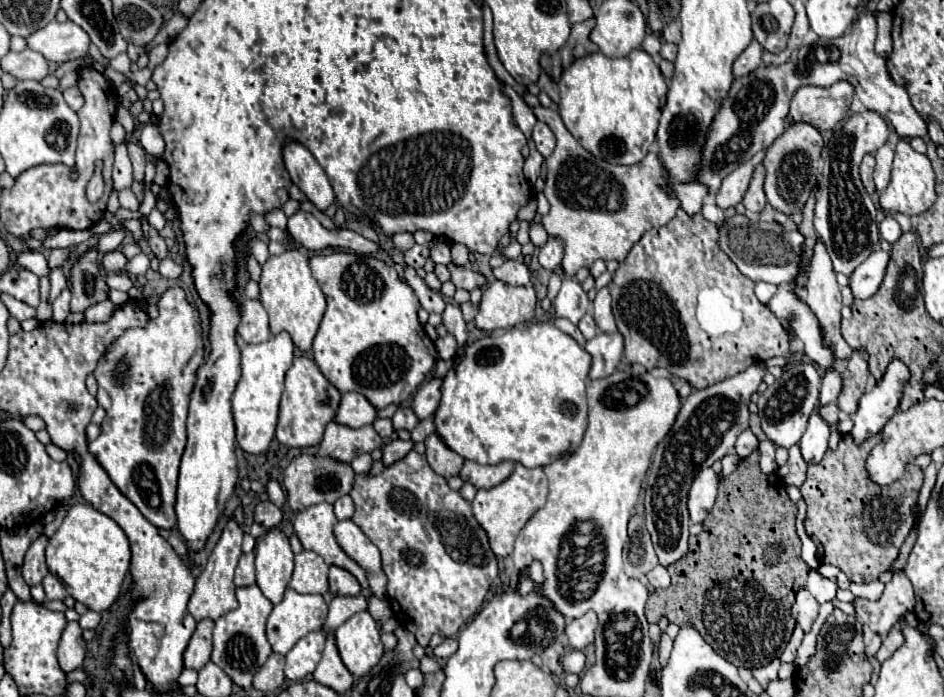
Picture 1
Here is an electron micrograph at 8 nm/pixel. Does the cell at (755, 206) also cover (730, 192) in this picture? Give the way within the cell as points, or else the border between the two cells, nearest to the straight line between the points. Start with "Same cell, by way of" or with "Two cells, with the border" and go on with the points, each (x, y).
Two cells, with the border (742, 203), (743, 197), (745, 196), (747, 189), (749, 188), (755, 167), (758, 167), (760, 164), (762, 164)

